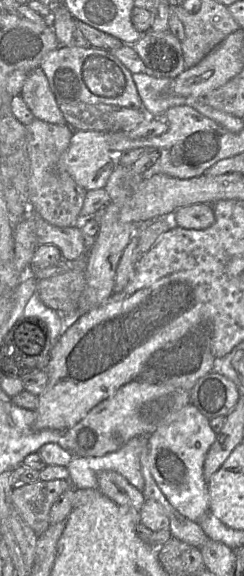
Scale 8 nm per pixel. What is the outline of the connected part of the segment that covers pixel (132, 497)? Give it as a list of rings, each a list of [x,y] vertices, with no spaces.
[[[103,470],[97,473],[98,490],[117,505],[126,505],[140,511],[145,503],[143,492],[123,477],[121,474]]]

